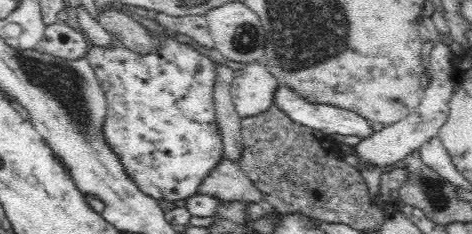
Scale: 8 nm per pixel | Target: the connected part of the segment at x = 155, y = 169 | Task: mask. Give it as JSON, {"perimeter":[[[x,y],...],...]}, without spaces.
{"perimeter":[[[162,35],[162,46],[157,52],[139,55],[127,49],[119,40],[107,48],[94,46],[83,57],[93,68],[99,80],[107,119],[101,123],[101,133],[105,144],[113,149],[125,167],[125,174],[135,182],[135,186],[149,197],[175,203],[185,201],[199,193],[199,185],[209,177],[209,173],[223,161],[225,151],[221,148],[221,136],[215,126],[213,108],[213,66],[208,57],[197,50],[180,43],[175,38]]]}

